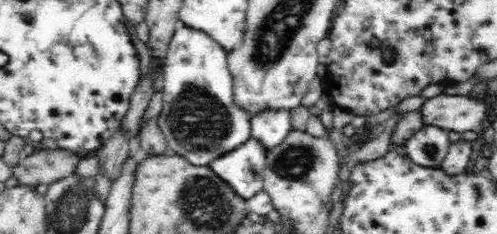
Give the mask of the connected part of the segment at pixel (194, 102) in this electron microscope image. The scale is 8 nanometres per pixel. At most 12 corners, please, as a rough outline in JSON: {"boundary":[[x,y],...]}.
{"boundary":[[176,19],[163,58],[169,152],[207,165],[251,137],[228,53]]}

